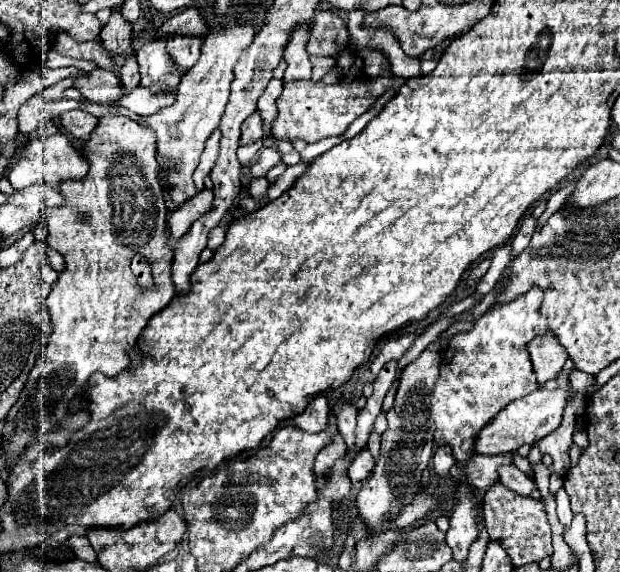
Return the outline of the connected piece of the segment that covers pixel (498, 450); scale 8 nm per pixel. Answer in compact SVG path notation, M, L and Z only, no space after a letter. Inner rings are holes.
M571 370L569 374L569 390L563 388L555 388L555 390L543 390L539 388L537 392L529 394L527 398L519 398L515 402L511 402L511 406L507 406L507 410L501 410L479 434L477 434L477 442L475 442L475 452L477 454L509 454L509 452L517 452L519 446L523 444L535 444L537 440L545 438L547 434L551 434L559 424L561 424L561 416L563 410L567 406L567 400L573 392L589 392L589 388L595 384L595 376L593 374L583 374L581 370Z

